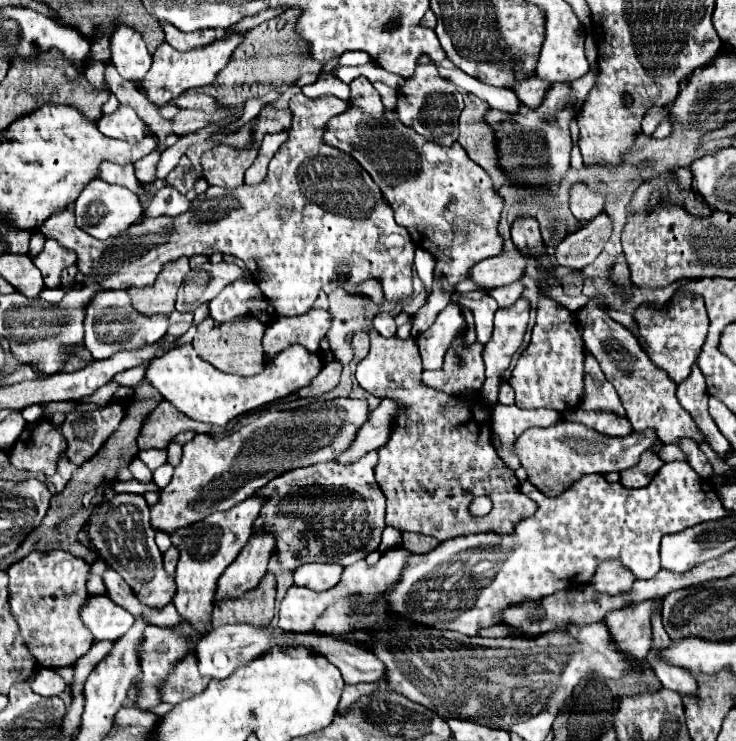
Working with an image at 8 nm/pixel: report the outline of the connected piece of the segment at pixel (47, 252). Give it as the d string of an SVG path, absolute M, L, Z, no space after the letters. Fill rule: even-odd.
M49 238L45 242L43 252L37 258L33 258L33 264L41 270L47 288L59 288L61 270L69 268L75 262L77 262L77 254L75 252L59 246L55 240L49 240Z

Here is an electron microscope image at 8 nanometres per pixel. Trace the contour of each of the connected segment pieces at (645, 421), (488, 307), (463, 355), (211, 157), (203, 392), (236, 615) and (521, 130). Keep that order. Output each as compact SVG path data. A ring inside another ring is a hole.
M597 294L597 296L589 298L589 302L585 306L577 308L573 314L583 328L583 342L585 342L587 352L595 356L595 360L601 364L605 378L615 386L615 390L627 410L627 420L631 422L633 430L653 428L653 430L657 430L657 436L663 444L677 444L677 438L683 438L683 436L703 442L705 438L695 428L691 416L677 402L675 382L671 382L667 372L663 372L649 360L649 356L645 354L645 350L641 348L637 338L623 324L615 322L609 316L609 310L611 308L609 308L607 300L601 294Z
M485 296L481 300L463 300L459 302L463 306L469 306L475 316L475 334L479 342L487 342L491 338L491 328L493 328L493 314L497 312L497 302L491 296Z
M455 340L457 350L449 350L447 360L441 370L423 372L421 380L423 384L447 392L447 394L465 394L467 390L479 390L483 386L483 358L481 350L483 344L475 342L471 346L465 346L463 340Z
M217 146L205 152L201 158L207 184L221 188L237 188L243 184L243 174L253 164L253 160L255 154L229 146Z
M183 344L179 348L169 350L161 358L155 358L147 372L145 378L147 382L159 390L159 394L171 402L177 410L187 414L193 420L207 422L207 424L217 424L225 426L231 418L251 412L259 406L265 406L273 400L285 398L299 388L311 384L311 380L321 372L323 368L323 356L307 352L307 348L301 348L301 344L293 344L291 348L285 348L279 352L279 356L271 358L265 364L265 370L255 374L255 376L235 376L235 374L225 374L201 360L191 344Z
M267 574L257 588L253 588L251 592L243 594L241 598L235 600L225 600L221 606L229 606L229 610L223 614L223 618L219 620L221 624L251 624L251 626L269 626L269 622L273 620L275 614L275 578L271 574Z
M597 64L589 68L585 76L571 84L553 84L547 92L543 102L537 108L529 108L525 104L519 104L515 114L507 114L503 110L487 110L483 120L495 128L495 150L499 152L499 164L511 172L511 180L523 182L527 188L547 188L551 192L557 192L561 186L561 180L565 178L569 170L571 160L571 148L573 148L573 136L571 136L571 122L575 120L575 112L585 104L587 92L595 86L595 80L599 76ZM575 96L575 102L569 104L569 98Z

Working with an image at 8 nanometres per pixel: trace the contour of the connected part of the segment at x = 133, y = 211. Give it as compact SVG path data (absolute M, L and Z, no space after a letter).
M99 178L85 184L83 192L75 200L75 218L77 218L79 228L99 240L107 240L111 236L121 236L123 232L127 232L127 228L131 224L135 224L141 218L141 214L143 214L143 206L131 190L117 186L117 184L109 184Z

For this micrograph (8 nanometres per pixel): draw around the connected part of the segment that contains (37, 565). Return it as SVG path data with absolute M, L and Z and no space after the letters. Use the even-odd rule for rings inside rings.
M63 550L31 552L23 560L11 564L7 573L11 614L37 664L61 668L71 666L79 656L85 656L93 644L93 636L79 620L79 606L87 598L85 582L89 564Z

